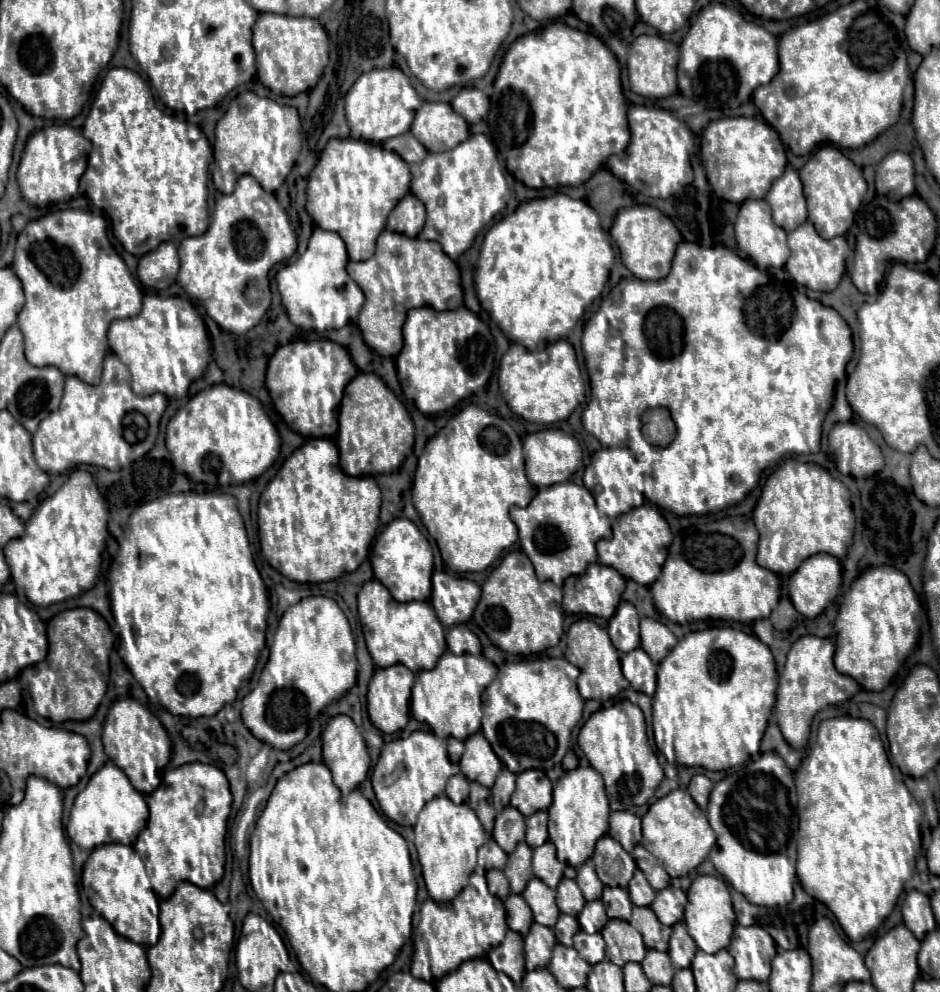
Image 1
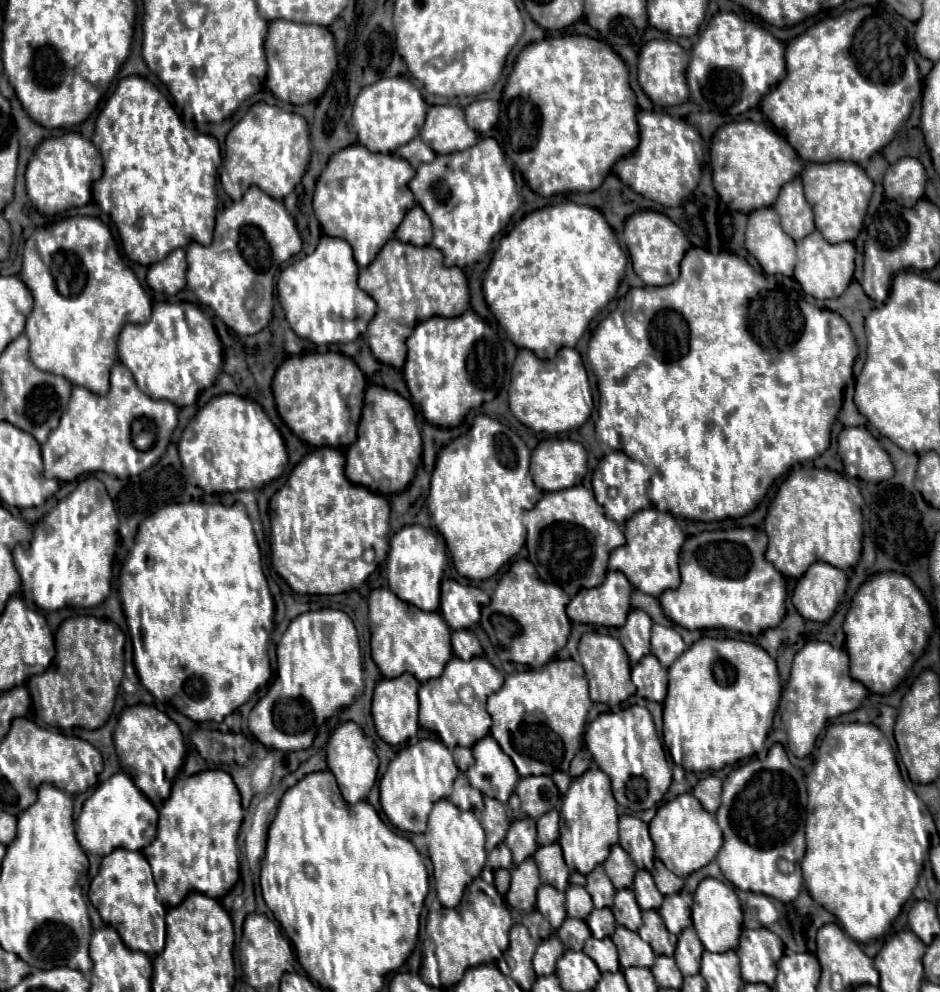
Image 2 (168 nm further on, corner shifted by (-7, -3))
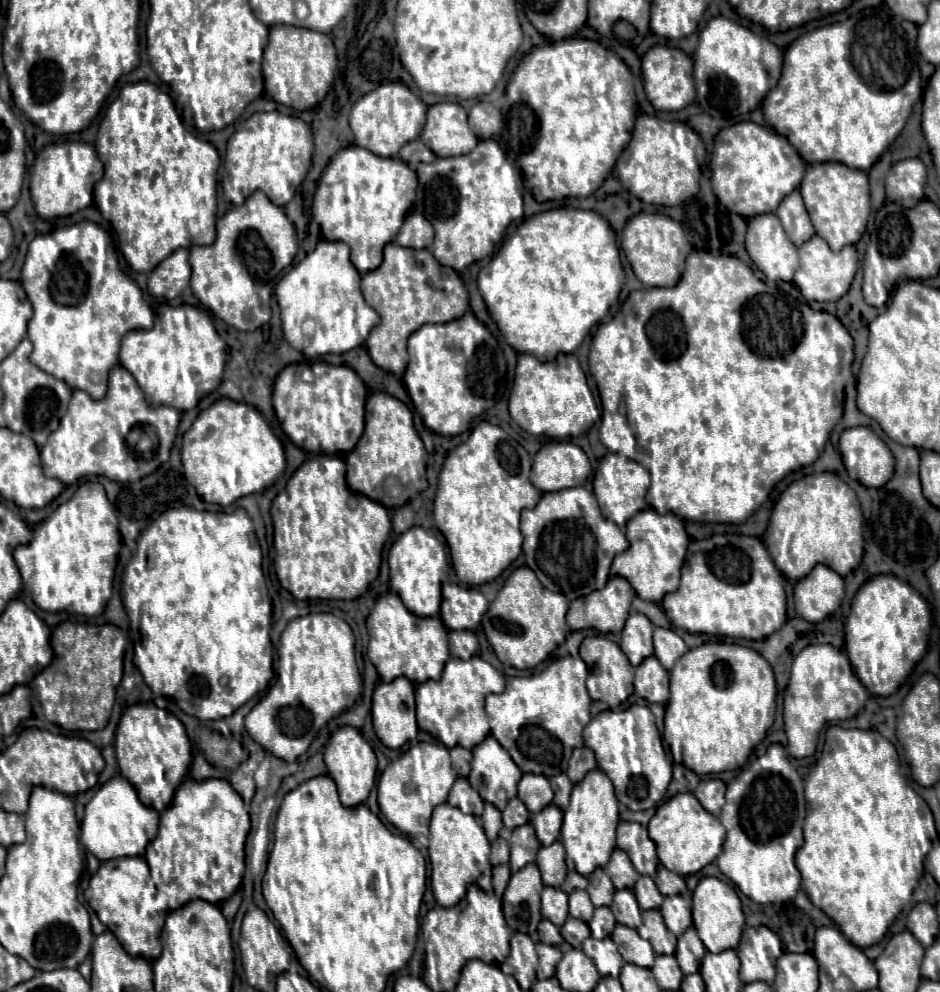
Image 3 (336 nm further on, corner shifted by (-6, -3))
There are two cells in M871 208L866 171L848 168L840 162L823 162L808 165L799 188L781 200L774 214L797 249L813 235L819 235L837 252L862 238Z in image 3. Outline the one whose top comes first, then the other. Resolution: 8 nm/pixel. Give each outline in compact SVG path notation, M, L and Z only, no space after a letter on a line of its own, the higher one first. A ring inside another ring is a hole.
M823 162L808 165L802 182L799 185L801 197L804 200L805 207L813 223L816 235L825 240L835 252L847 245L855 245L862 235L866 232L868 219L871 218L869 179L864 170L857 168L848 168L846 164L840 162Z
M796 189L785 196L774 213L783 225L787 237L798 248L807 243L816 232L805 207L800 191Z

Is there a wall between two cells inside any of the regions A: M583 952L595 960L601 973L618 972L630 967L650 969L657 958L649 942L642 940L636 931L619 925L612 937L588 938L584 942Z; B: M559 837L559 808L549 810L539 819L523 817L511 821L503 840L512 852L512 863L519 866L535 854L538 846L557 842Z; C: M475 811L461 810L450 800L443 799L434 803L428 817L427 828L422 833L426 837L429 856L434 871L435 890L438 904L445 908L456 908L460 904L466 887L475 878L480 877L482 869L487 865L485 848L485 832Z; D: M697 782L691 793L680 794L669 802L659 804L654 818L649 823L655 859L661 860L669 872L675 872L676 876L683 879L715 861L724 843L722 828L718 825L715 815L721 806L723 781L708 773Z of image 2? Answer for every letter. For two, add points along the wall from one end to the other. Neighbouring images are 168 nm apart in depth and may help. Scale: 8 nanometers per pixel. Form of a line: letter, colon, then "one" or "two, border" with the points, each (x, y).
A: two, border (611, 937), (610, 939), (615, 945), (618, 963), (621, 968)
B: two, border (537, 819), (535, 841), (539, 845)
C: one
D: two, border (691, 792), (707, 811), (714, 814)

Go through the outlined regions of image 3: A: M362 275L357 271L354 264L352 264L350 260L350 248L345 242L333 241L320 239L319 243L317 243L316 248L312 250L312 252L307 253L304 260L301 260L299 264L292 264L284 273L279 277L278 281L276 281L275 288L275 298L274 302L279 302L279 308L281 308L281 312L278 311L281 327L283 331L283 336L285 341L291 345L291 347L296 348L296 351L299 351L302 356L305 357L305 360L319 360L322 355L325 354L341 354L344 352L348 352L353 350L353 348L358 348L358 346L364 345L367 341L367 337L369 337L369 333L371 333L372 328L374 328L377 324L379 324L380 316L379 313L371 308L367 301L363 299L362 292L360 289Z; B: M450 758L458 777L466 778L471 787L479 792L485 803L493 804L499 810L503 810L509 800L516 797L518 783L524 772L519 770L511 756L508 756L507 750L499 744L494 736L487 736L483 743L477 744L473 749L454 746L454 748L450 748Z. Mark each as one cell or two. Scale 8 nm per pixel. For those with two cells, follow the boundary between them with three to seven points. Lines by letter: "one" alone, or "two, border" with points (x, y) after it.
A: one
B: two, border (472, 749), (470, 768), (466, 777)

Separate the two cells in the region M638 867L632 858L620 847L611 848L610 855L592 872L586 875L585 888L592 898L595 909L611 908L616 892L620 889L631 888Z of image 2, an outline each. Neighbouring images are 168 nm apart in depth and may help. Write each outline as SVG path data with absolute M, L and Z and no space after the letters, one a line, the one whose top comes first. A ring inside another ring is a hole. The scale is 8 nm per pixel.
M620 845L611 848L610 855L601 865L616 891L633 886L638 867L633 864L630 855Z
M595 866L592 872L586 875L586 879L585 888L592 898L595 909L611 908L617 891L604 872L604 867Z

